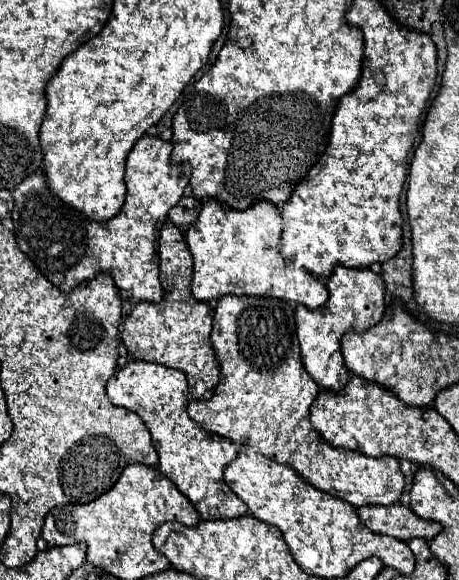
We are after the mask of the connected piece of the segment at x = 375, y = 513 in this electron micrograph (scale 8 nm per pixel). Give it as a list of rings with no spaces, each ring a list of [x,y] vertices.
[[[400,503],[390,507],[360,507],[358,517],[370,531],[390,535],[400,541],[410,541],[414,537],[432,541],[442,531],[440,523],[424,521]]]

